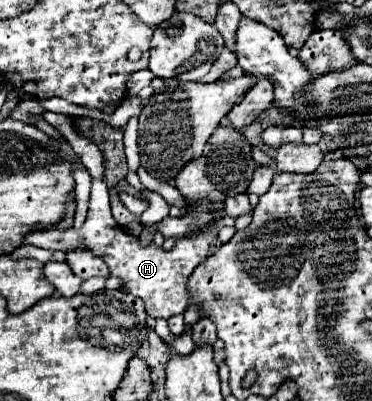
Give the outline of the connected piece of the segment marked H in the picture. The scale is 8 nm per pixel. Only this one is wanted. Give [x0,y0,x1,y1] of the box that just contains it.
[23,111,221,320]

